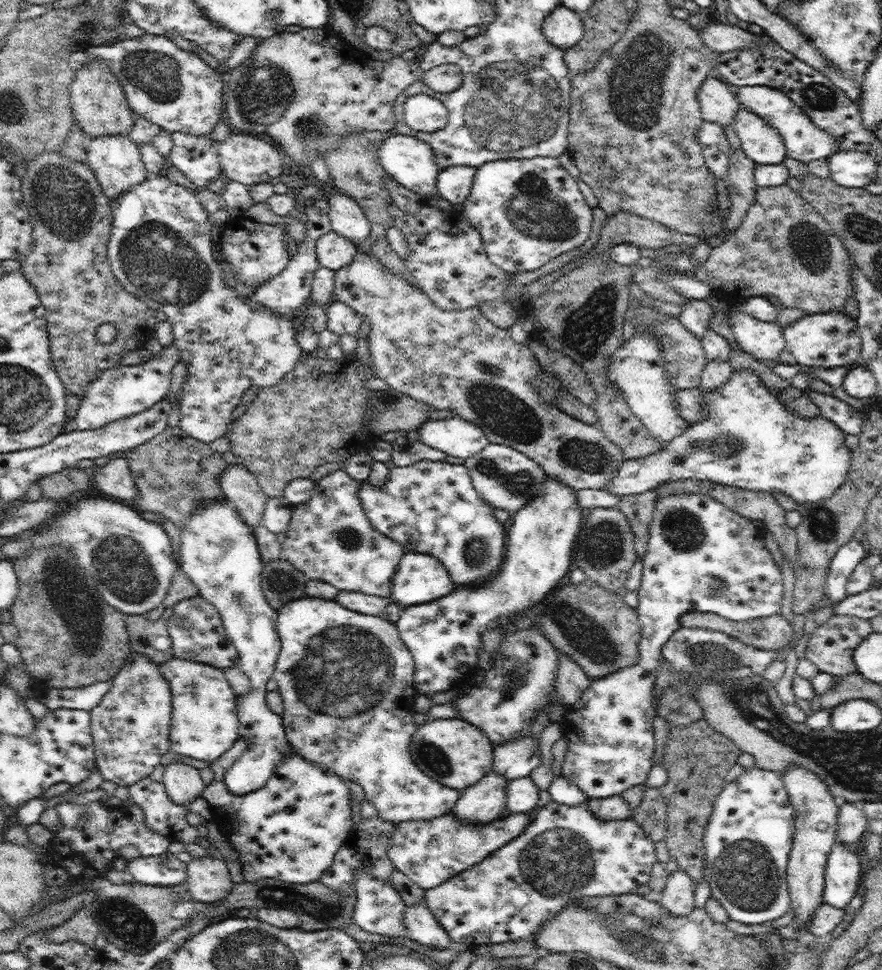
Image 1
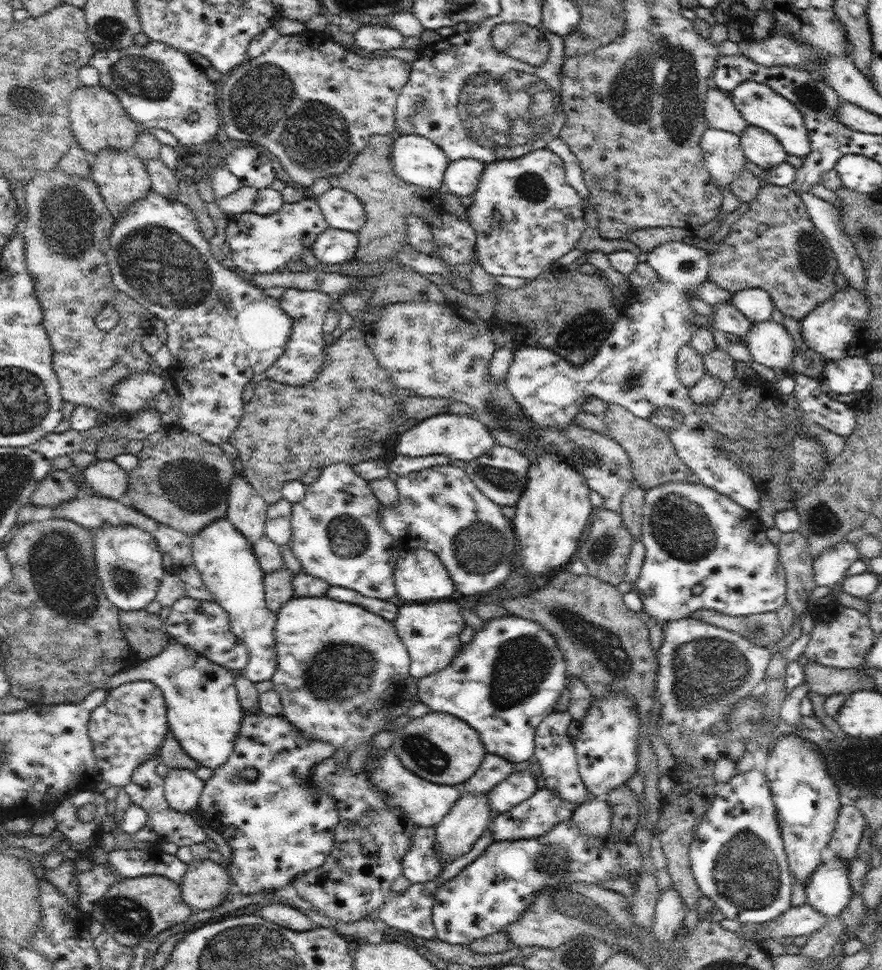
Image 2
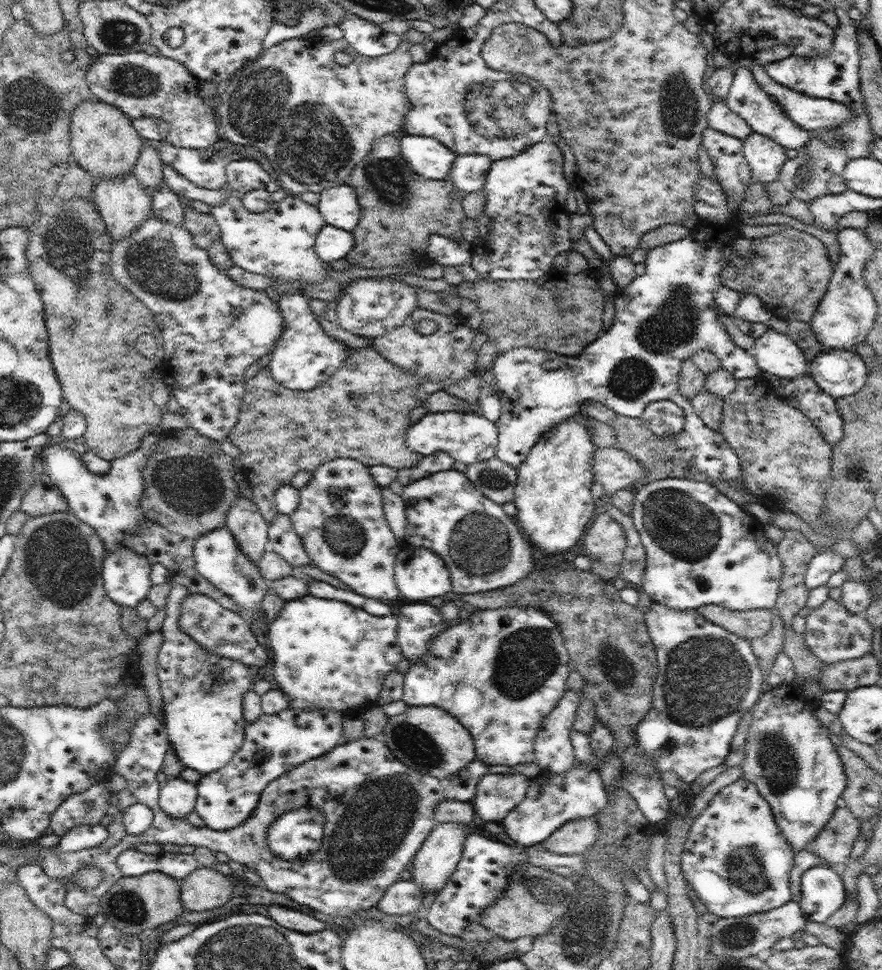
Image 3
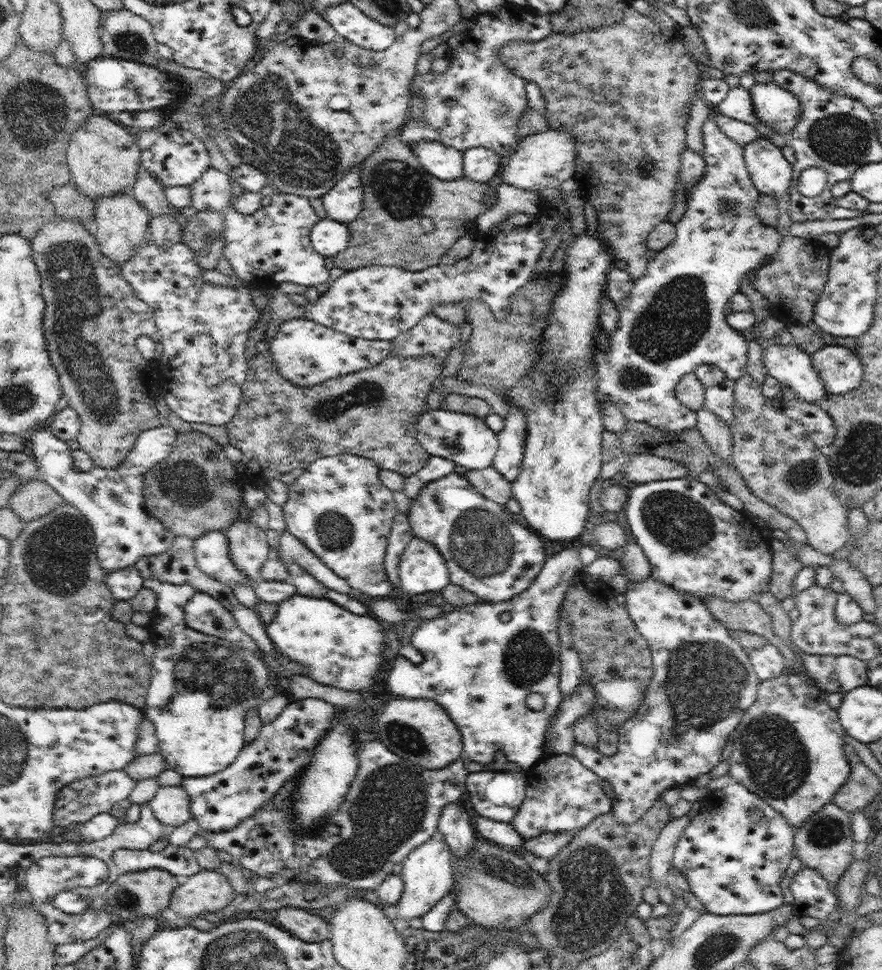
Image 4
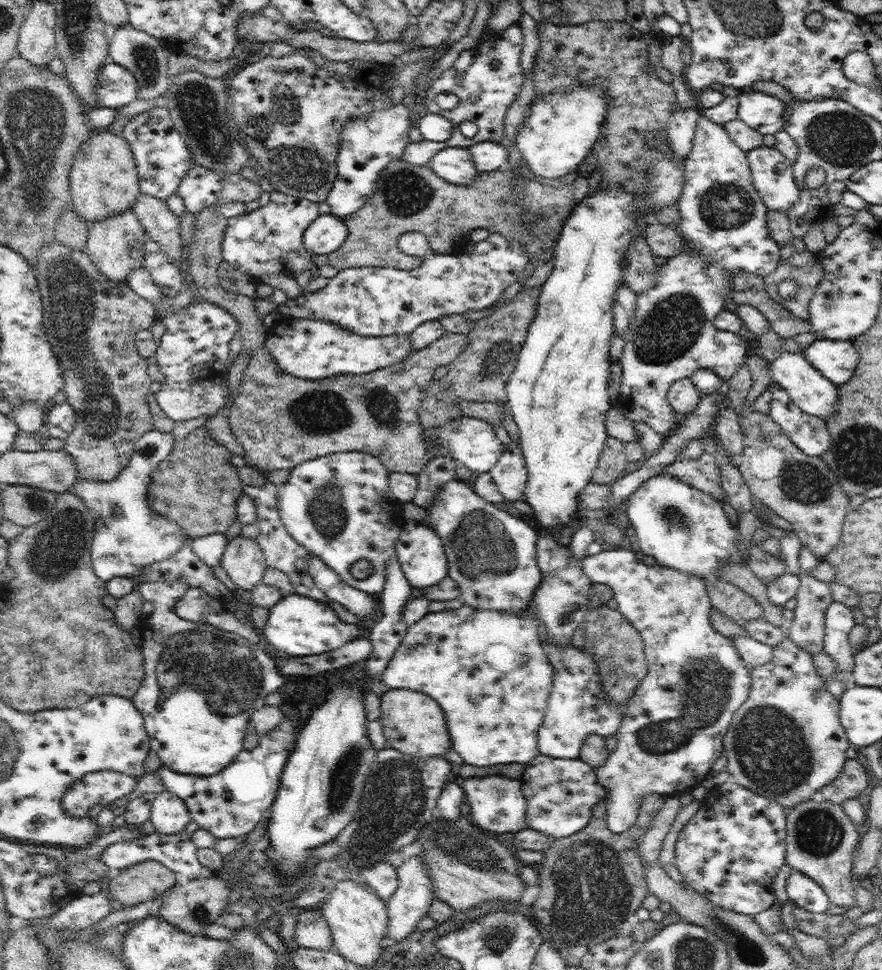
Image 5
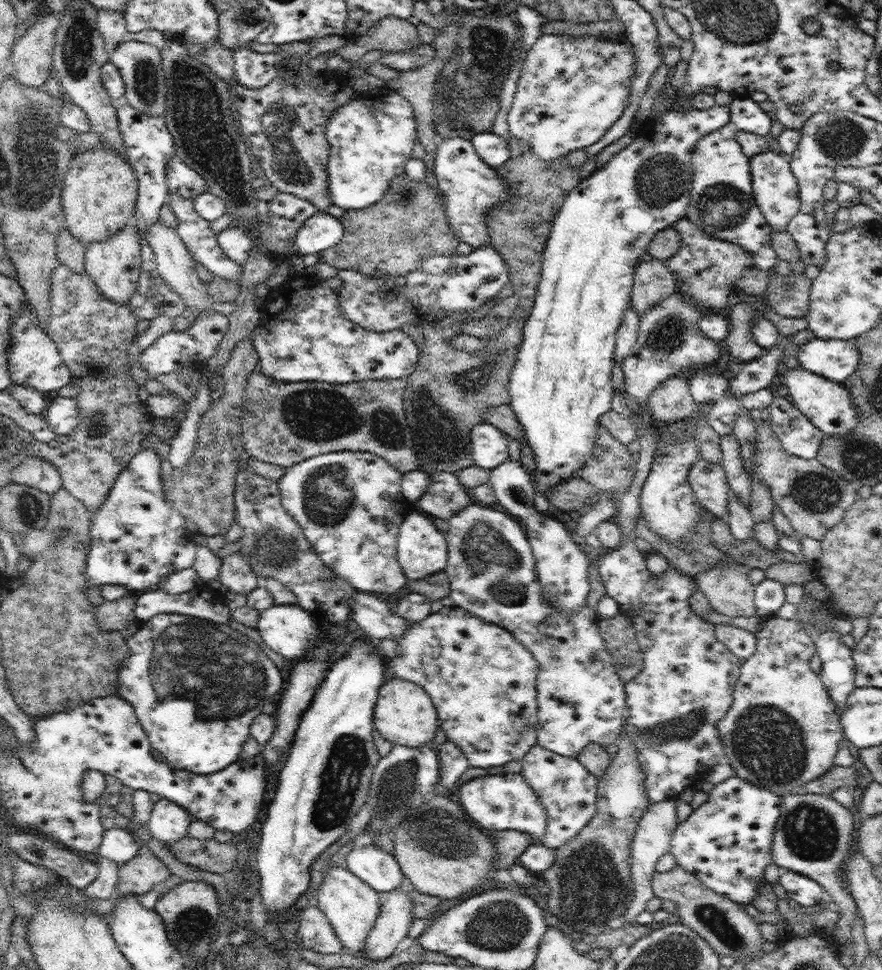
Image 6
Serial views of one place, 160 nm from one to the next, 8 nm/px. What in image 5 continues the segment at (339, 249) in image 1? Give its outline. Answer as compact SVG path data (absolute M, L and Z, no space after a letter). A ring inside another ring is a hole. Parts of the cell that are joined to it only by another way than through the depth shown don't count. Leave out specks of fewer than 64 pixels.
M330 213L320 215L304 233L304 246L312 254L330 254L338 250L348 238L343 218Z

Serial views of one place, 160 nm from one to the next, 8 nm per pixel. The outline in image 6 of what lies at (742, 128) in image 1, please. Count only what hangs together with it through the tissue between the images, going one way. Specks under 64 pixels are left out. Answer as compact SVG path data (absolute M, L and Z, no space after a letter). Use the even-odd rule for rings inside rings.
M766 151L749 159L756 206L762 211L772 230L784 229L800 206L797 180L791 171L789 159L780 153Z

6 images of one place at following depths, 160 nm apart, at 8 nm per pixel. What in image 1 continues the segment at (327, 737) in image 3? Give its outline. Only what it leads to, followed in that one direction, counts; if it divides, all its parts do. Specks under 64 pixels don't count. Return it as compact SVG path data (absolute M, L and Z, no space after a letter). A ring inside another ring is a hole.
M240 736L230 750L212 761L210 766L214 772L214 779L202 792L202 796L212 810L211 821L218 826L242 860L244 882L256 882L260 878L276 878L290 884L306 885L319 880L332 865L334 856L344 845L352 829L350 808L352 796L349 783L343 781L333 770L320 766L317 762L316 764L306 762L303 756L293 750L283 758L264 786L245 795L236 795L228 790L224 775L246 749L249 749L249 740Z

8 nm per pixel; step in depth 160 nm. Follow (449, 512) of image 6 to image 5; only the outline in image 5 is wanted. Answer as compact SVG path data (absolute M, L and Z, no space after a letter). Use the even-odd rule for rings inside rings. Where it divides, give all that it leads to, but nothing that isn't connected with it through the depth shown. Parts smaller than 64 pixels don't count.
M449 456L431 459L417 476L418 488L411 502L424 509L429 509L435 503L440 489L448 481L457 479L456 465L457 463Z

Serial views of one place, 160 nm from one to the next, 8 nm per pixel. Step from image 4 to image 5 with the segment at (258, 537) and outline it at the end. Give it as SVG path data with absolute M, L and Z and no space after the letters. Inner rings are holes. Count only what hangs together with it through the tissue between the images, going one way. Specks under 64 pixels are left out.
M238 535L227 544L221 567L239 588L252 590L263 580L267 564L257 540Z

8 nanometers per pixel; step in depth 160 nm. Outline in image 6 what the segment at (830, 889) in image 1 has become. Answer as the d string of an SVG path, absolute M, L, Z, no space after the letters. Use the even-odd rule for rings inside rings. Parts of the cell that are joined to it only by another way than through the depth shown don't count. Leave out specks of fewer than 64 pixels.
M782 867L779 868L778 883L784 887L788 896L802 906L814 906L823 898L827 898L825 889L818 885L812 878L792 872Z

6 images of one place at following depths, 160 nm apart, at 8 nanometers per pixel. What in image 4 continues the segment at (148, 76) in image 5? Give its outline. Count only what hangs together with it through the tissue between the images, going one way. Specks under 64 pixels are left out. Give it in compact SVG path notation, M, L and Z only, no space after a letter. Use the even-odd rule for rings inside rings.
M122 7L120 10L109 10L102 12L100 40L102 41L102 56L118 57L121 59L141 62L158 67L158 51L156 45L159 43L154 36L151 25L140 15L130 12Z

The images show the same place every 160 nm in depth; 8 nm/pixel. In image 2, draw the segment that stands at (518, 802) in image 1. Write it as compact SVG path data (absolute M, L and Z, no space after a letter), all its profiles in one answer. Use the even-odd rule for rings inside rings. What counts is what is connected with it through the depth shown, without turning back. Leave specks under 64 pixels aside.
M530 769L514 771L488 792L488 804L495 814L504 813L530 798L538 789Z

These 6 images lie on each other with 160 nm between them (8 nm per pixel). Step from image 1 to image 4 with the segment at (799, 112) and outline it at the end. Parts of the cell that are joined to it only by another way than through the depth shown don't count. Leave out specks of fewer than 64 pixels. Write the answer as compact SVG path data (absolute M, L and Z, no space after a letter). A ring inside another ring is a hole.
M741 85L730 87L727 97L724 98L722 102L719 102L719 104L714 107L714 110L720 112L720 114L725 114L730 118L746 122L756 127L760 137L764 136L768 138L768 136L775 133L770 126L758 122L759 118L754 110L750 91Z

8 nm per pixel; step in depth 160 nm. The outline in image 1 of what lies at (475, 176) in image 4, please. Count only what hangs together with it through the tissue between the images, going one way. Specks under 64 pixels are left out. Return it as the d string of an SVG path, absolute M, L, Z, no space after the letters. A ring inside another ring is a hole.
M449 166L437 176L437 193L450 204L464 202L471 191L476 172L474 166Z

